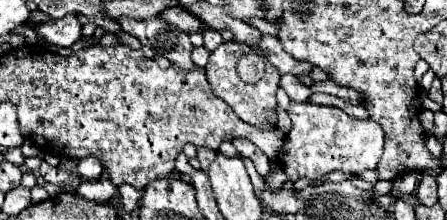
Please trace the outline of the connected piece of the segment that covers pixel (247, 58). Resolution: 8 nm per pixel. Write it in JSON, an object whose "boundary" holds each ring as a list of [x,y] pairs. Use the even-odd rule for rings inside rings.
{"boundary":[[[223,42],[211,52],[205,74],[213,92],[223,98],[243,122],[261,130],[277,126],[275,94],[279,90],[279,70],[259,50],[237,42]]]}

